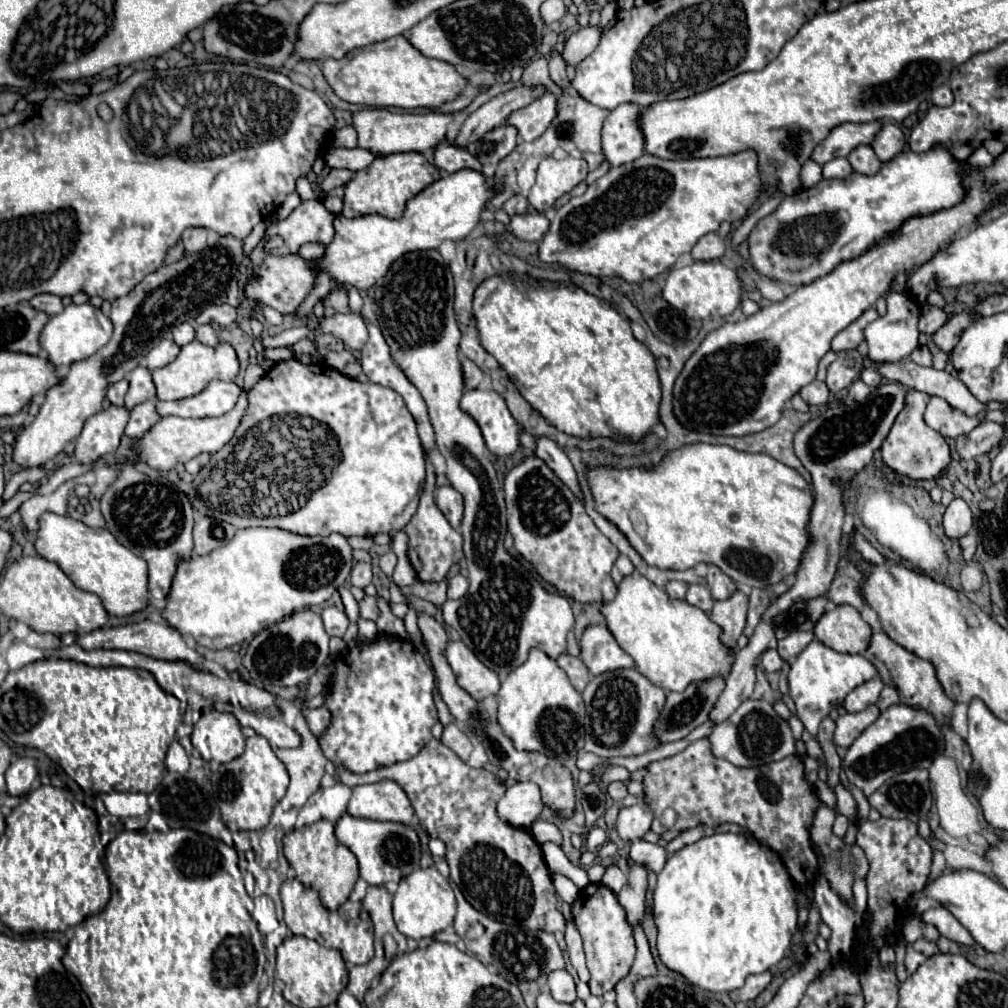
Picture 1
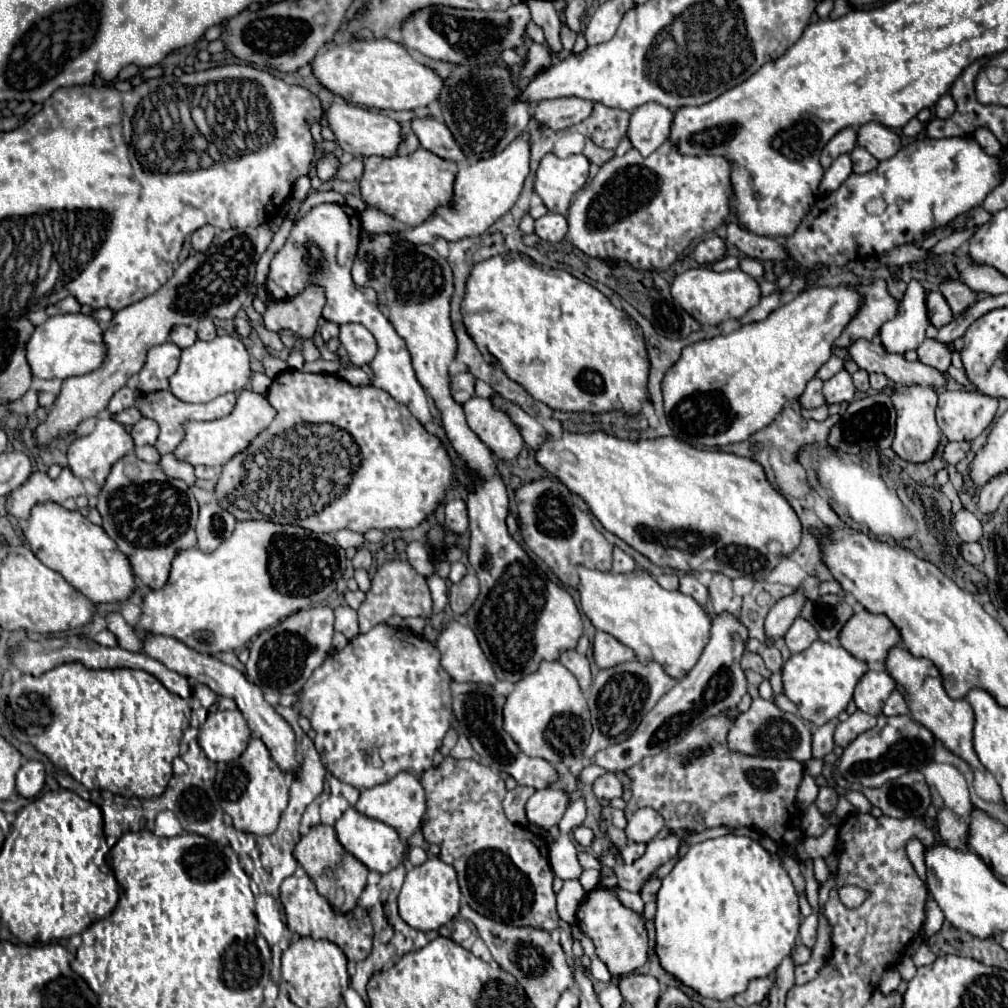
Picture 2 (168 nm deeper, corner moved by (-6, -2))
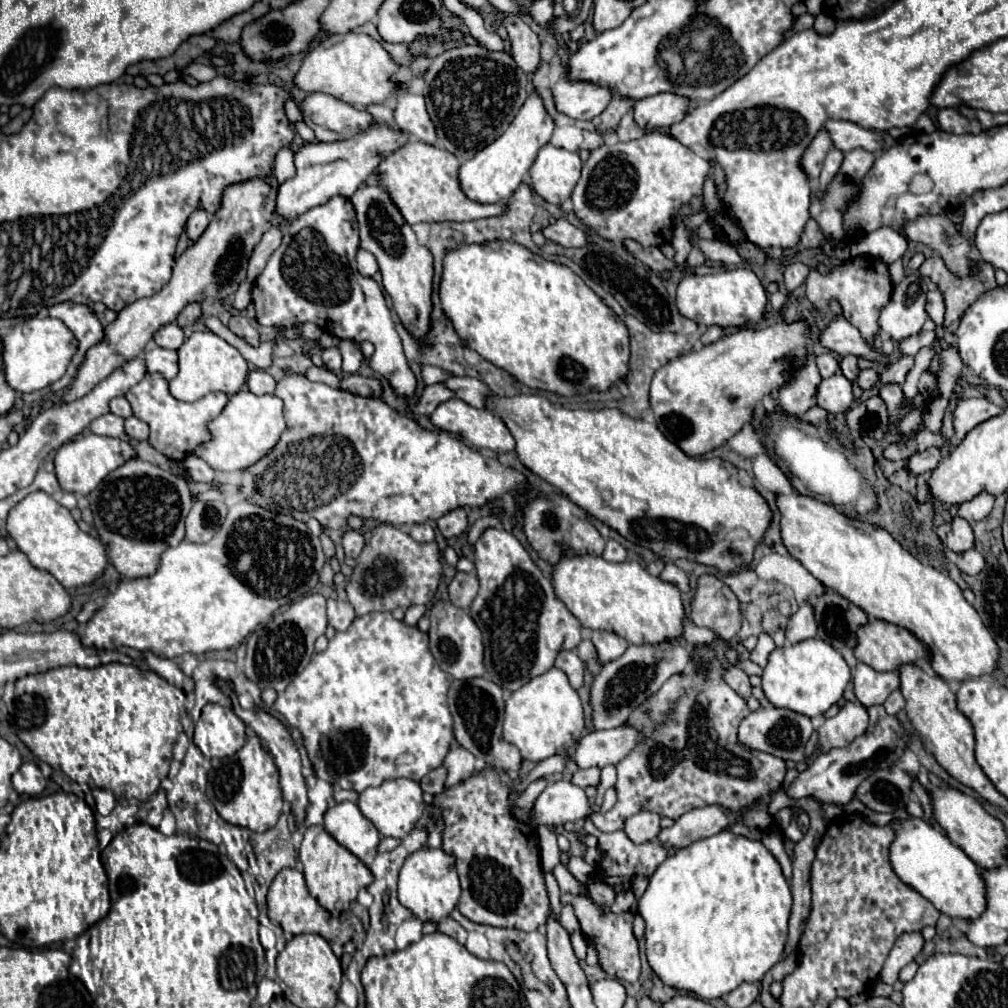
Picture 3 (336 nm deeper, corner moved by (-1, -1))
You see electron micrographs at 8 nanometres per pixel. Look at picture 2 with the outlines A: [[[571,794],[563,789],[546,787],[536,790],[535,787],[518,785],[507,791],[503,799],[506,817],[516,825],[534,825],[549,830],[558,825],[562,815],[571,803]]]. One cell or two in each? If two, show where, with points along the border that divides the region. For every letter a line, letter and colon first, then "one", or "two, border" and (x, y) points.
A: two, border (537, 790), (524, 805), (524, 812), (529, 824)

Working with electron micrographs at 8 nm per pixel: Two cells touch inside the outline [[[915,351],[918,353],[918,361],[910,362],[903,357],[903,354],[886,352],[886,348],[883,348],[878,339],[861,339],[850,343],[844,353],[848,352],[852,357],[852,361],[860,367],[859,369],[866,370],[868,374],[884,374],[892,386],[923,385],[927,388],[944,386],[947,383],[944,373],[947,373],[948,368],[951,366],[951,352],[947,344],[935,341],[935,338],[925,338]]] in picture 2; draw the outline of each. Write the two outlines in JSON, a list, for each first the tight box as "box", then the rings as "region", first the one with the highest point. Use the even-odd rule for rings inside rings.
[{"box":[915,338,951,374],"region":[[[925,338],[915,351],[918,353],[918,361],[938,369],[942,374],[947,373],[951,366],[951,352],[947,344],[935,341],[935,338]]]},{"box":[846,340,947,388],"region":[[[856,340],[846,349],[852,361],[868,374],[881,373],[890,385],[923,385],[927,388],[942,387],[947,382],[944,374],[920,361],[910,362],[903,354],[886,352],[880,340]]]}]

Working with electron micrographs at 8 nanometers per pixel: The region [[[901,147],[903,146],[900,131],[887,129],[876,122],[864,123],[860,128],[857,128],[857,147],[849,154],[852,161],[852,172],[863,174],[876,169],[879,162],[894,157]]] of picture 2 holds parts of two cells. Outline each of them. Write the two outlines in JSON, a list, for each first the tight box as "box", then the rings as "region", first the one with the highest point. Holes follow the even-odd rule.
[{"box":[857,122,903,162],"region":[[[876,122],[857,128],[857,146],[869,151],[879,162],[894,157],[903,147],[900,131],[887,129]]]},{"box":[849,147,879,174],"region":[[[855,147],[849,154],[852,161],[852,172],[857,174],[868,173],[878,167],[879,161],[862,147]]]}]

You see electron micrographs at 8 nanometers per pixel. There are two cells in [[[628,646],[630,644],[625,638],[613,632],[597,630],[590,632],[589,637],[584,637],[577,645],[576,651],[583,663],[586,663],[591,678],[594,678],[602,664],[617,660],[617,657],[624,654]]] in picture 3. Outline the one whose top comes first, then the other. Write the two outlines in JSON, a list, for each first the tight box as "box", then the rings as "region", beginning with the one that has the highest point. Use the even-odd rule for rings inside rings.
[{"box":[589,630,630,664],"region":[[[604,630],[590,632],[589,639],[601,664],[617,660],[617,657],[624,654],[625,649],[630,646],[625,638]]]},{"box":[576,637,602,678],"region":[[[584,637],[582,642],[577,645],[576,651],[581,660],[583,660],[583,663],[586,663],[591,678],[594,678],[602,664],[599,662],[599,659],[597,659],[596,651],[594,651],[594,645],[591,643],[591,639],[589,639],[589,637]]]}]

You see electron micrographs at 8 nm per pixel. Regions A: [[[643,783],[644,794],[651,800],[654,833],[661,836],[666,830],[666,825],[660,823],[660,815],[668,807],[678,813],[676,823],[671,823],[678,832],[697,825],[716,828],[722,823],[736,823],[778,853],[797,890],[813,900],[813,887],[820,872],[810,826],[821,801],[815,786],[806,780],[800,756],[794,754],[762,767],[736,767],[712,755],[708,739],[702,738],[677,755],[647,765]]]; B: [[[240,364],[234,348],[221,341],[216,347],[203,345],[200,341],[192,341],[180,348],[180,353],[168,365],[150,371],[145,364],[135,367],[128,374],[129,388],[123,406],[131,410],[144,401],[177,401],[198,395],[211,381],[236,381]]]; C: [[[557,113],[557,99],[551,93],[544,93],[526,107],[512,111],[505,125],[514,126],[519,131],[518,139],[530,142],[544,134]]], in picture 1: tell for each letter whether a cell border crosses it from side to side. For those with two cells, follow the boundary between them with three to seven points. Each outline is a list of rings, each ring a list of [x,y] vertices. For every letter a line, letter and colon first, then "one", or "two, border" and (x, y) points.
A: one
B: two, border (151, 371), (151, 381), (157, 399)
C: one

